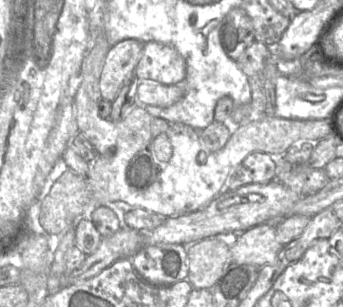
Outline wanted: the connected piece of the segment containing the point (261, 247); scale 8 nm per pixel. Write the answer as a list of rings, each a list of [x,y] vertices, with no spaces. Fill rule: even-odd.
[[[263,223],[239,234],[235,243],[230,246],[230,260],[261,268],[274,263],[282,249],[283,245],[277,240],[276,225]]]

